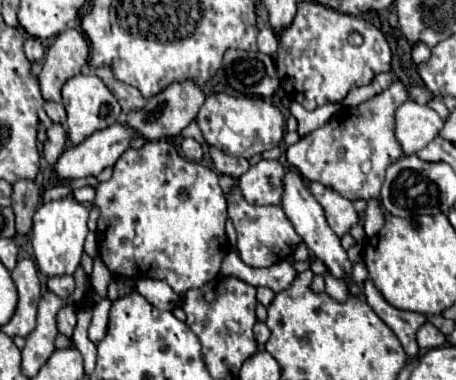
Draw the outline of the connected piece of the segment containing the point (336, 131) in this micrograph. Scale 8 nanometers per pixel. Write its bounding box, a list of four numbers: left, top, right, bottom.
[286,81,408,201]

